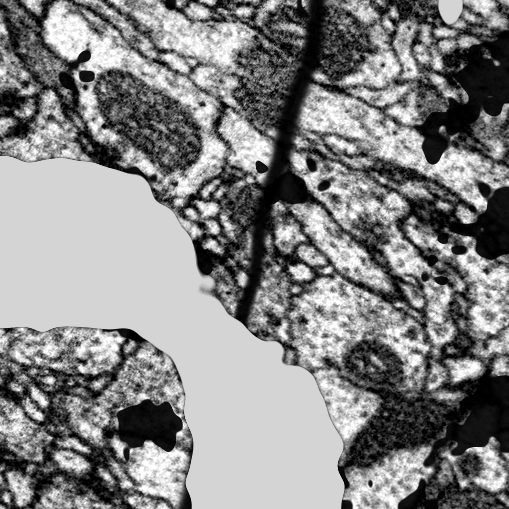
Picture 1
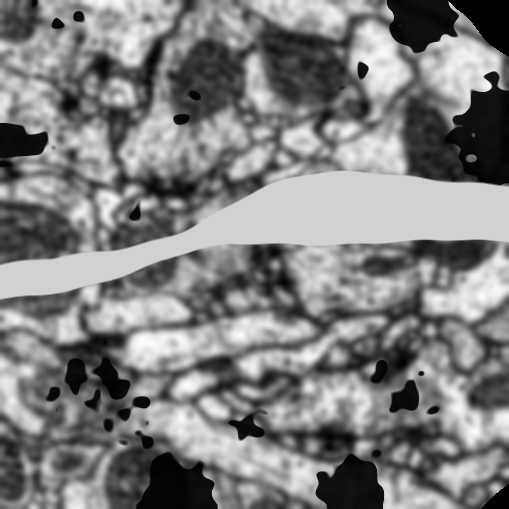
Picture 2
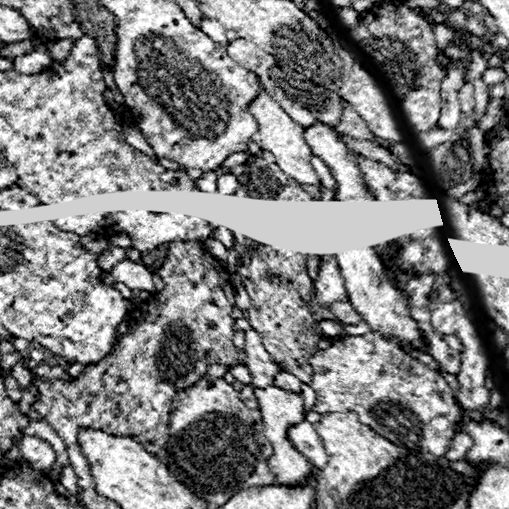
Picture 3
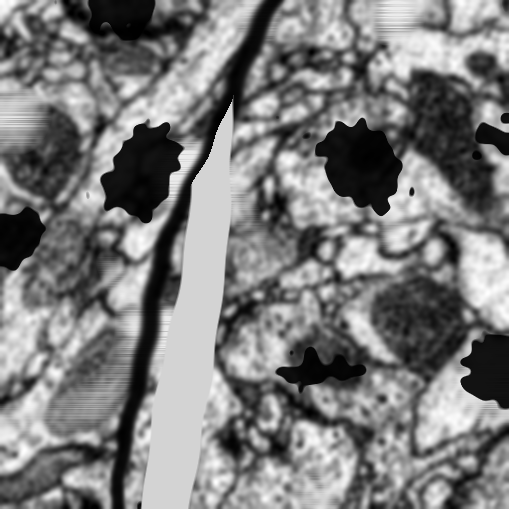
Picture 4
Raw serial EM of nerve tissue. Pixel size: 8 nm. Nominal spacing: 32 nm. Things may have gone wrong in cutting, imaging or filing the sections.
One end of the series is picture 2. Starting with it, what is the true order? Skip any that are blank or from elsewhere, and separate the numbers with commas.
2, 4, 3, 1

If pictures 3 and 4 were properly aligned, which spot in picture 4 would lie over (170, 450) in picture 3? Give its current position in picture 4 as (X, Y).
(420, 366)

